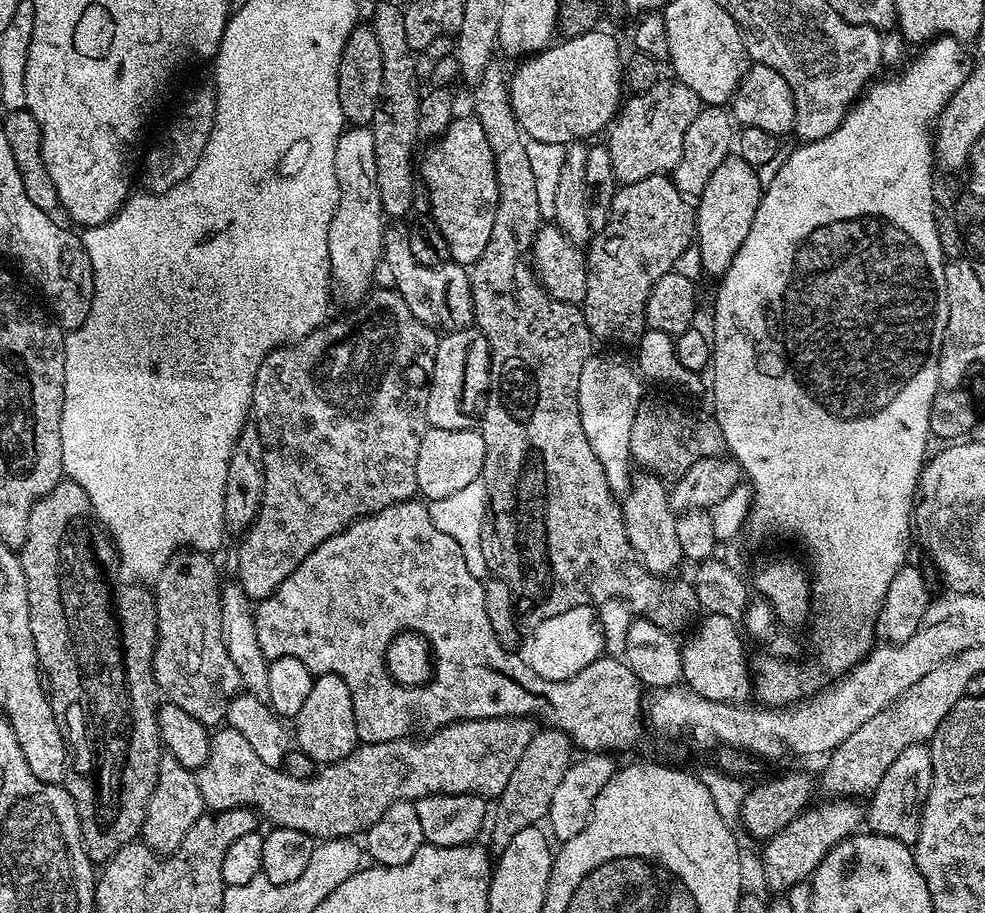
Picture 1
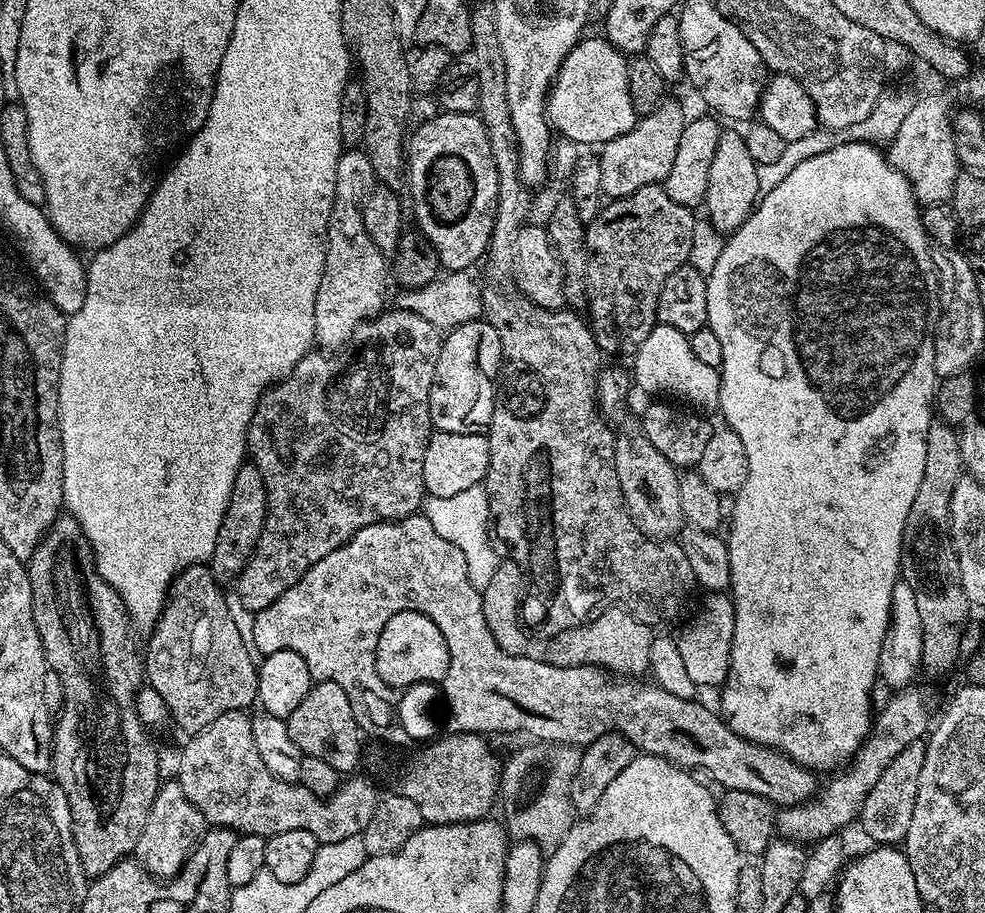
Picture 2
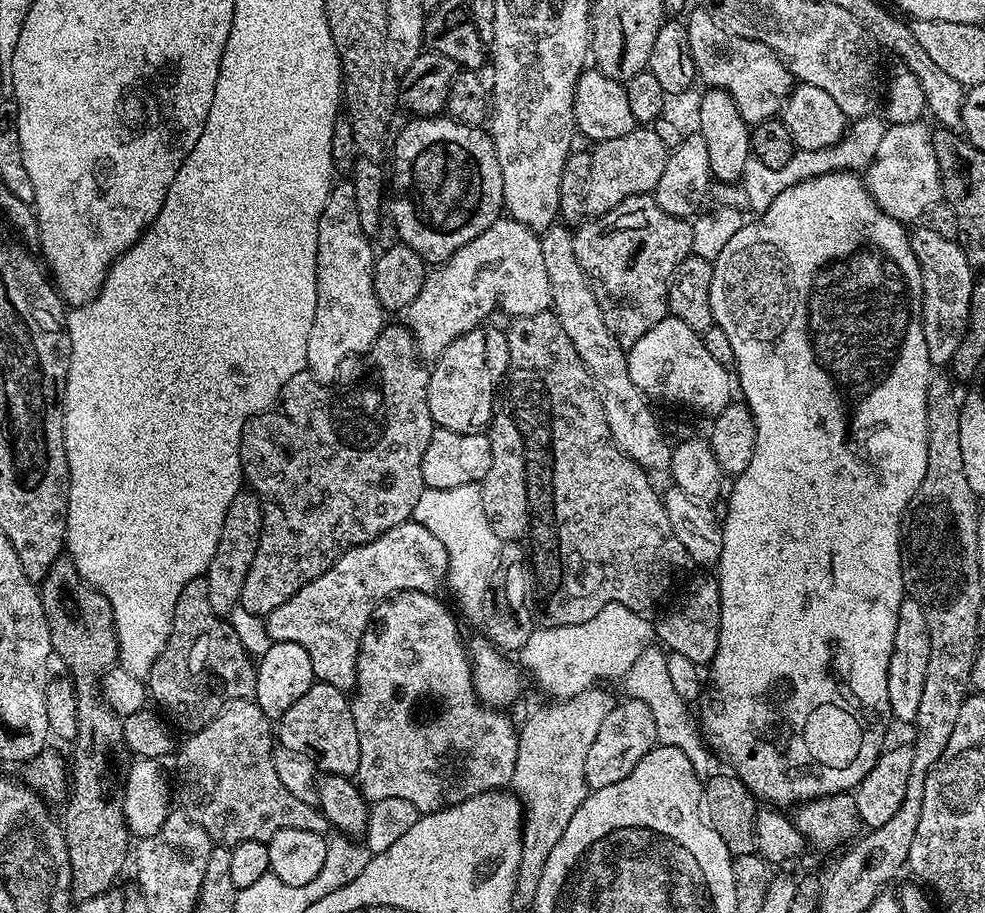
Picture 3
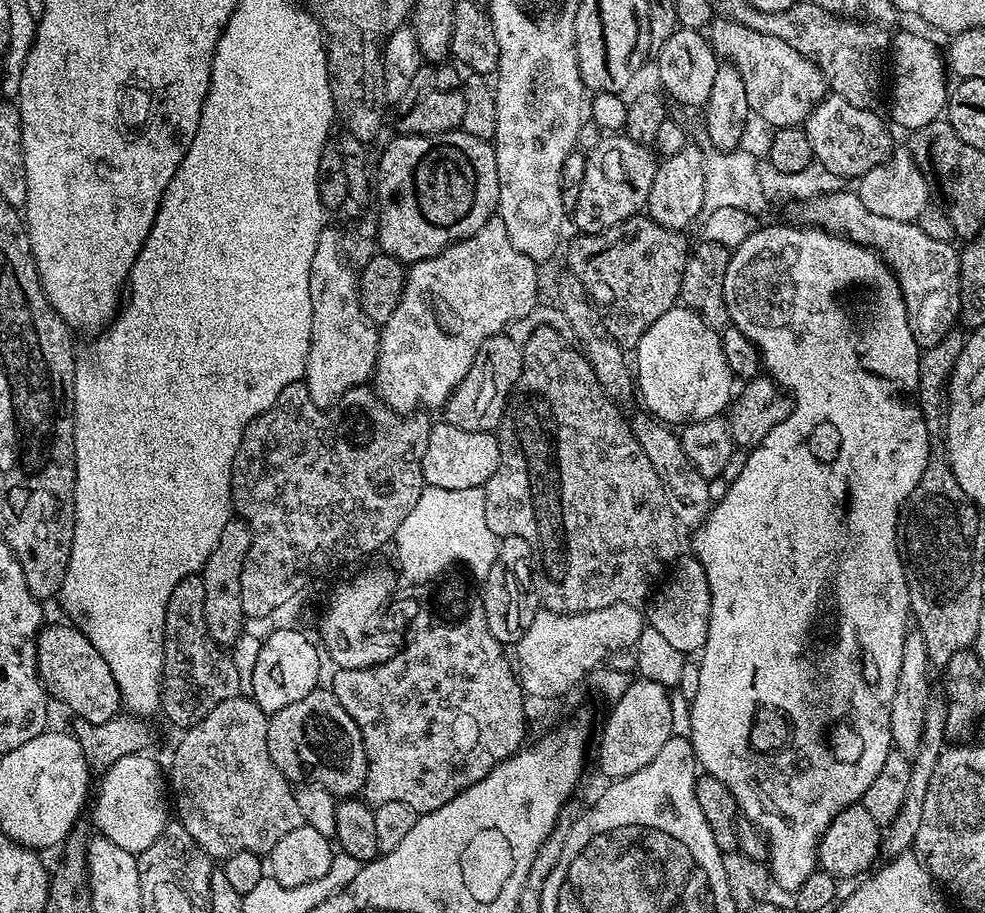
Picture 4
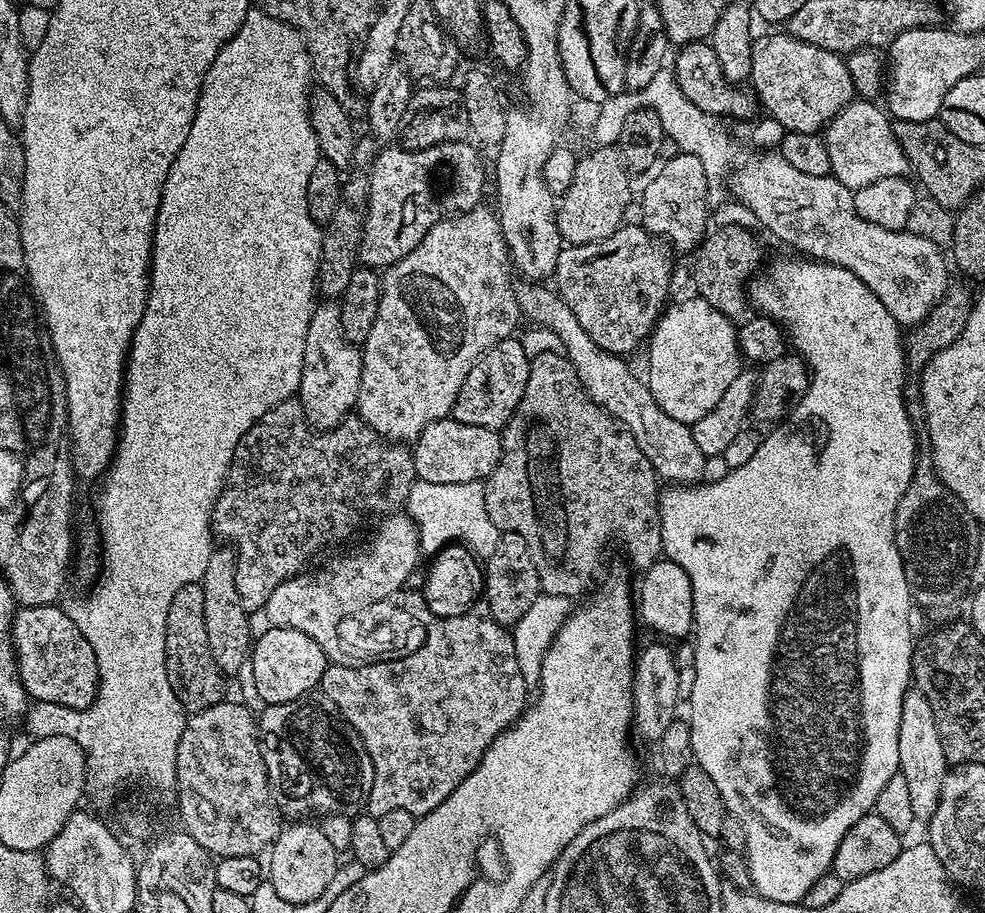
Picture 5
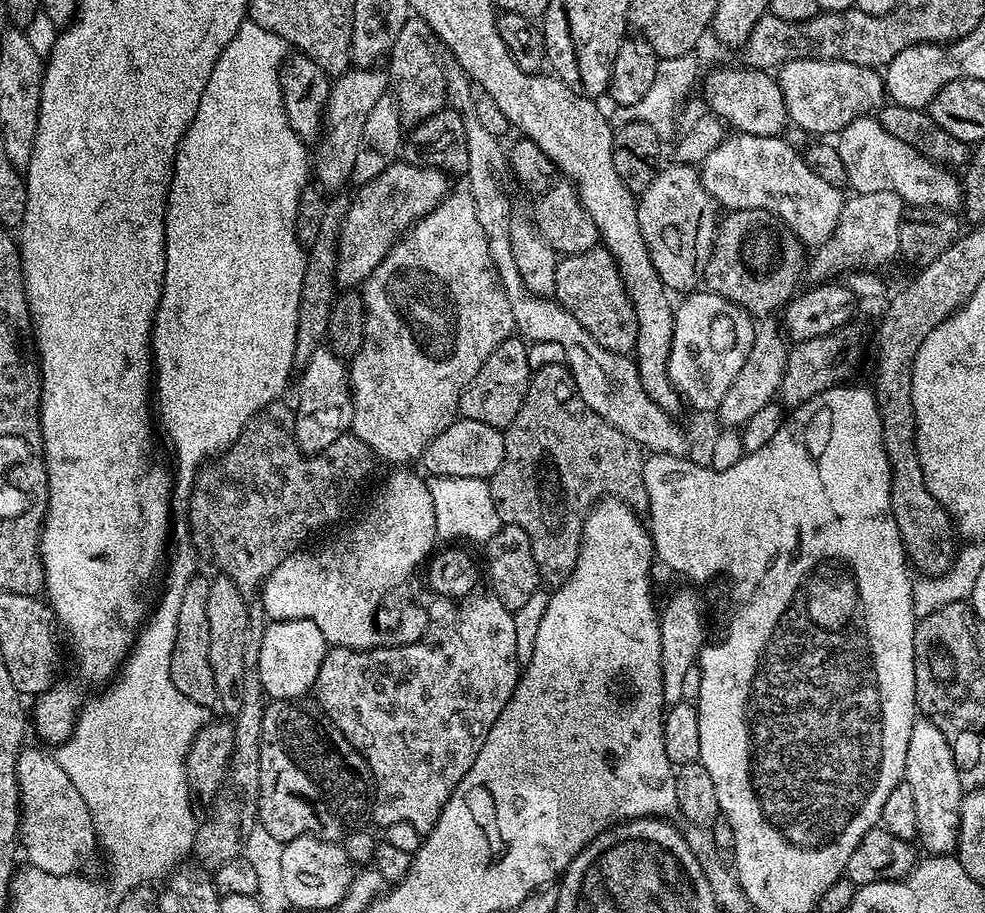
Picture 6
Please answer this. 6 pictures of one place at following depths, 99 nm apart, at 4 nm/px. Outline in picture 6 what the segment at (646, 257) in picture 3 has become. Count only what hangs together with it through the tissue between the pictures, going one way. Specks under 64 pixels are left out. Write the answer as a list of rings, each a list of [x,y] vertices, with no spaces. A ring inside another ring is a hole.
[[[597,246],[582,250],[582,254],[563,257],[556,266],[555,299],[570,314],[574,314],[578,322],[582,322],[586,334],[590,334],[598,346],[606,346],[606,350],[617,352],[619,356],[635,353],[638,318],[620,277],[616,259],[607,248]]]

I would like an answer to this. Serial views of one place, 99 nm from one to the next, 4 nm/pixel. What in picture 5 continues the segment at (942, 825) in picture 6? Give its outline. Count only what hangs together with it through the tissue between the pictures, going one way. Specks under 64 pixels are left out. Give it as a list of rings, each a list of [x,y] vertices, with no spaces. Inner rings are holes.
[[[917,690],[907,692],[902,702],[902,722],[898,722],[898,762],[899,775],[910,782],[910,802],[914,805],[916,819],[926,822],[938,806],[944,775],[950,771],[950,761],[942,750],[942,738],[934,722],[934,710],[930,710],[926,694]]]

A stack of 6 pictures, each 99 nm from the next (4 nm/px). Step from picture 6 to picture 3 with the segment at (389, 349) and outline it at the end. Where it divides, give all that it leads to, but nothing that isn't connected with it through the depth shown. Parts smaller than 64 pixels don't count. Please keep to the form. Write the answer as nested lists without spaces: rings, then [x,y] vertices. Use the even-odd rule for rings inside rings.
[[[504,214],[490,226],[486,226],[486,230],[478,234],[478,238],[466,242],[466,246],[459,248],[452,257],[443,264],[435,265],[425,275],[422,290],[418,290],[418,298],[414,298],[412,305],[406,309],[406,327],[416,339],[416,351],[421,357],[435,358],[446,350],[446,346],[450,346],[450,342],[462,338],[462,334],[470,330],[481,327],[494,311],[502,311],[515,318],[533,316],[549,311],[551,307],[550,277],[546,274],[546,262],[542,258],[539,235],[522,222]]]

